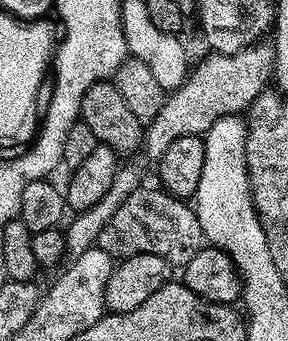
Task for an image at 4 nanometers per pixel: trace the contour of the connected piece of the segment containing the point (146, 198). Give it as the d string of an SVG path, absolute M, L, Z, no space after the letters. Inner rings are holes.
M141 186L133 190L133 194L129 194L129 198L121 202L121 206L117 206L117 214L109 218L105 230L101 230L97 247L105 250L105 254L109 254L112 261L118 262L137 254L157 254L157 258L165 258L169 265L182 266L189 262L189 258L193 258L193 254L197 254L205 247L201 222L197 222L194 207L186 200L168 196L162 187L154 187Z

